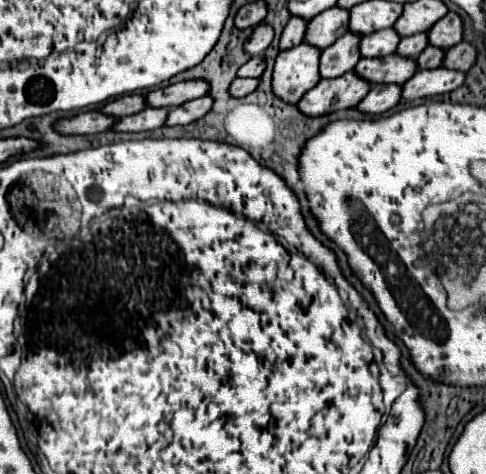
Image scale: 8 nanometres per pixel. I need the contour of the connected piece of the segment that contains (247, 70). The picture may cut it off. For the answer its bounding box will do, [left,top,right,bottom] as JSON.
[237,56,265,78]

